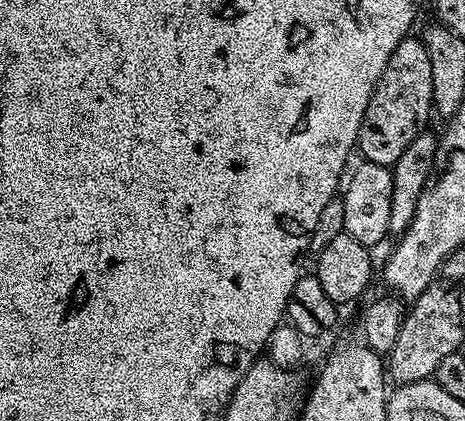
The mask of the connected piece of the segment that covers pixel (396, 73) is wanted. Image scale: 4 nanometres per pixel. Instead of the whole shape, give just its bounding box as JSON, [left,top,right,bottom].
[358,37,434,168]

